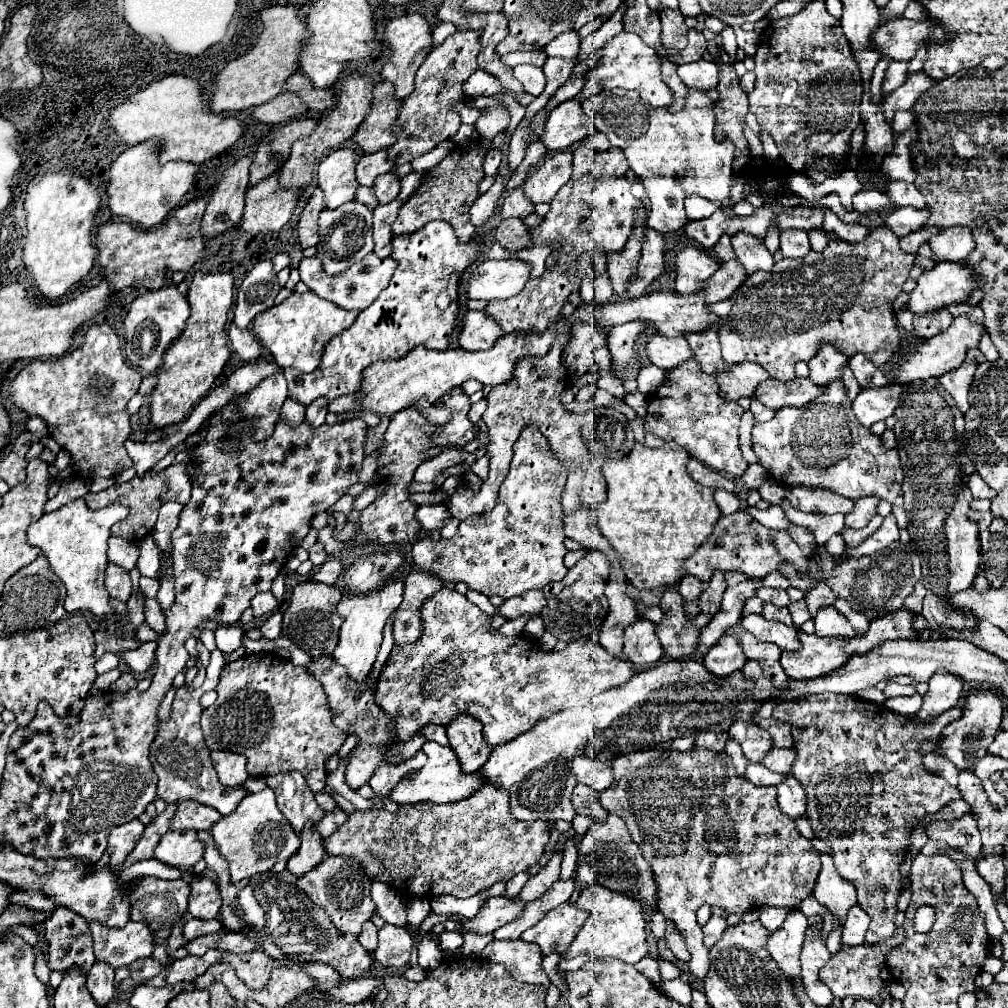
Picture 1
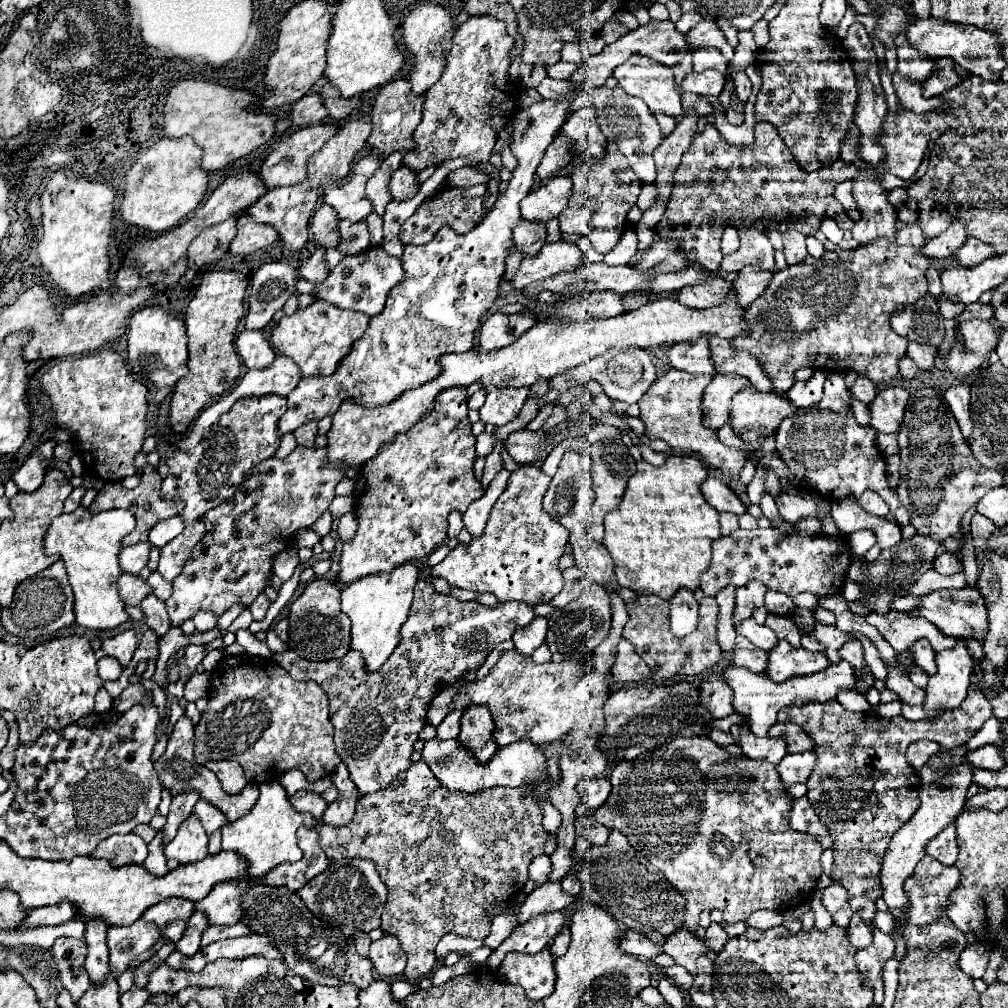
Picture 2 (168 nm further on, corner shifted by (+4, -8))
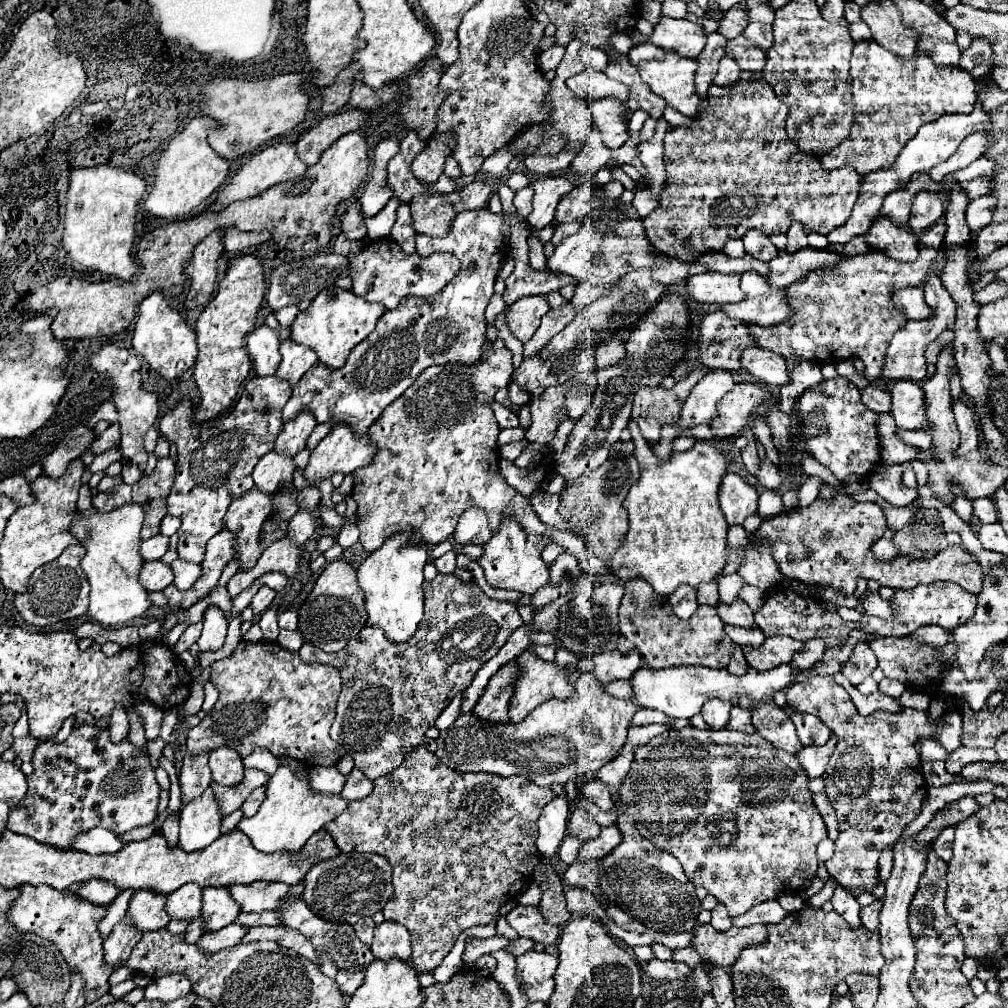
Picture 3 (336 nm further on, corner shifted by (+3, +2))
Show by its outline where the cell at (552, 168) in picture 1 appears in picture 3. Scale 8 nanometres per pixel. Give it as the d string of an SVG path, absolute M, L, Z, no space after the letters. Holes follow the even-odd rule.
M545 176L533 180L529 186L535 190L535 196L533 196L533 210L529 212L527 222L533 230L539 230L553 222L557 204L573 190L573 184L563 176Z

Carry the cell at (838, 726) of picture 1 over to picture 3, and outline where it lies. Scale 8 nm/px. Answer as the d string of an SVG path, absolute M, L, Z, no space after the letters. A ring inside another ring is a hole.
M811 676L807 682L791 686L787 690L787 704L799 712L819 716L839 738L823 776L825 794L839 812L837 850L825 866L837 882L855 888L853 896L871 892L879 882L877 860L881 850L901 838L905 824L915 820L927 796L921 758L915 750L917 736L931 736L927 712L905 708L901 714L873 712L871 716L861 716L851 696L831 676Z

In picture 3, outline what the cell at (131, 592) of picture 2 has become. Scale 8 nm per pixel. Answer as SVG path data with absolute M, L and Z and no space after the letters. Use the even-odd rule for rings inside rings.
M145 562L143 574L141 574L139 580L143 582L143 586L149 592L155 592L155 590L165 590L169 584L173 584L175 576L173 576L173 570L171 570L169 564L163 564L163 562Z

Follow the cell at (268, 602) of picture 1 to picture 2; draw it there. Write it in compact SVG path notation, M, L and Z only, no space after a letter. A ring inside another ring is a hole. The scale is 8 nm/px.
M258 594L258 598L250 604L248 610L252 612L252 618L254 618L254 620L262 620L264 614L266 614L266 610L268 610L268 606L270 606L270 602L268 602L266 594Z

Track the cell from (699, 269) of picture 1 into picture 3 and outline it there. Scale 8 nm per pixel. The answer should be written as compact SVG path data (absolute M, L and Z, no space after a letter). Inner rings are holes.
M701 274L687 282L687 292L699 304L729 304L743 298L739 274Z

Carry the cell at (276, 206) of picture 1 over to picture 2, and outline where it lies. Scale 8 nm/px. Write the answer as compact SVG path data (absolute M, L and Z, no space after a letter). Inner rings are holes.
M248 212L238 216L238 234L230 244L232 254L252 254L278 238L278 232L270 224L258 224L250 220Z

